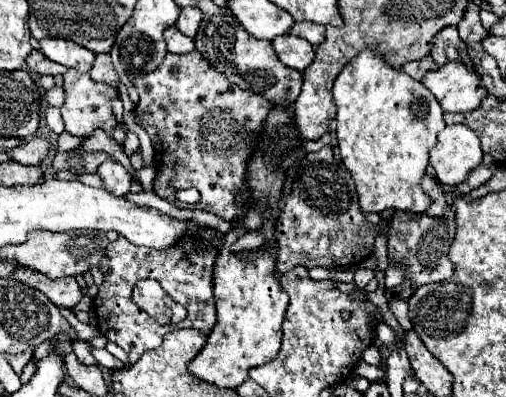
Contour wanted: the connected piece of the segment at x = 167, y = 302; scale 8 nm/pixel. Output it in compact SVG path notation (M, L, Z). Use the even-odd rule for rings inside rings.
M140 281L134 287L134 301L144 311L150 311L150 317L154 317L162 325L180 323L186 317L186 311L180 303L176 303L160 283L156 281Z

